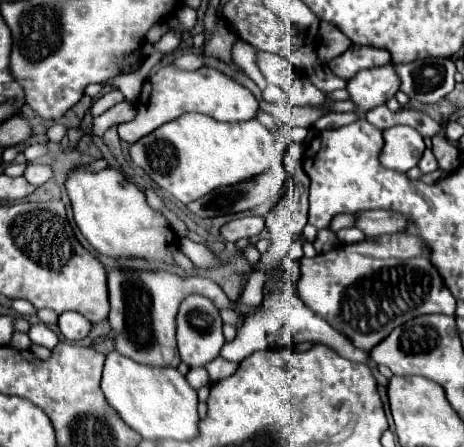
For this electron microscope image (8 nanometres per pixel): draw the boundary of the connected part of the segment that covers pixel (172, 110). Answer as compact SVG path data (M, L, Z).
M174 65L160 67L144 85L142 93L136 99L136 117L128 123L118 125L118 135L122 141L136 143L140 137L152 133L160 125L178 119L184 113L202 113L210 115L216 121L224 123L238 123L238 121L250 121L256 117L258 101L256 97L224 73L212 67L202 67L196 71L184 71Z

